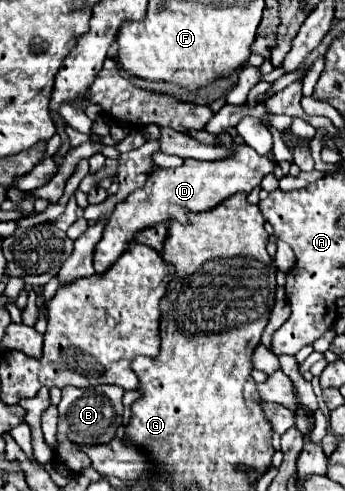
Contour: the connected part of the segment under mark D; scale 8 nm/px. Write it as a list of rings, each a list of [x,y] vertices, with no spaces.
[[[226,135],[220,137],[220,145],[234,149],[228,159],[222,161],[186,159],[186,163],[178,169],[160,169],[158,173],[154,173],[154,177],[150,177],[150,185],[146,185],[146,189],[138,189],[138,193],[130,193],[126,201],[116,205],[116,209],[112,211],[112,215],[104,225],[102,239],[94,247],[96,275],[106,273],[116,263],[116,259],[128,249],[128,245],[134,241],[134,237],[140,231],[168,221],[188,223],[188,213],[210,211],[234,193],[250,193],[254,187],[260,185],[262,177],[266,173],[272,173],[274,167],[278,165],[272,163],[268,155],[260,157],[252,147],[238,145]]]

